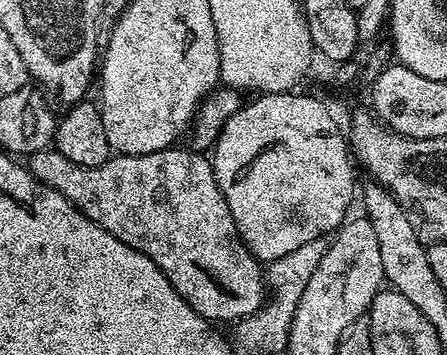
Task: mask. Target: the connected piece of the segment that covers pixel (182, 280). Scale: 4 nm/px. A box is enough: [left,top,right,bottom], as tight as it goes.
[28,147,268,323]

